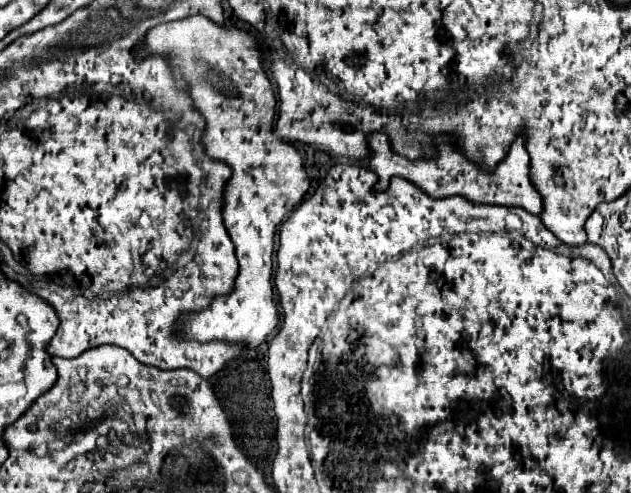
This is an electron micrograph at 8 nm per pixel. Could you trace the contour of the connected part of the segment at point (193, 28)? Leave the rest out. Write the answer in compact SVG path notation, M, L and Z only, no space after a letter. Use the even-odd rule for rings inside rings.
M189 16L177 22L159 24L153 30L147 32L145 44L139 46L135 52L137 58L147 54L161 54L169 60L169 66L173 66L173 72L183 74L185 82L189 84L189 94L193 98L193 104L199 108L199 112L207 120L207 128L203 134L203 146L205 152L215 158L223 160L233 168L233 176L229 178L225 186L225 208L223 208L223 222L225 228L235 244L235 255L239 260L239 276L235 280L235 288L229 296L213 298L211 306L201 312L183 314L179 322L181 336L195 338L199 342L211 342L211 340L227 340L227 342L247 342L249 348L259 346L267 340L267 336L275 330L279 324L279 312L273 304L273 238L277 226L285 220L285 216L297 208L303 200L303 196L309 190L309 178L303 168L301 154L297 148L275 136L273 133L273 120L275 120L275 96L271 82L267 80L265 70L261 68L261 52L255 48L257 42L251 34L239 30L239 28L219 28L205 16ZM205 70L225 70L225 78L233 82L233 94L217 94L209 82L205 82Z

